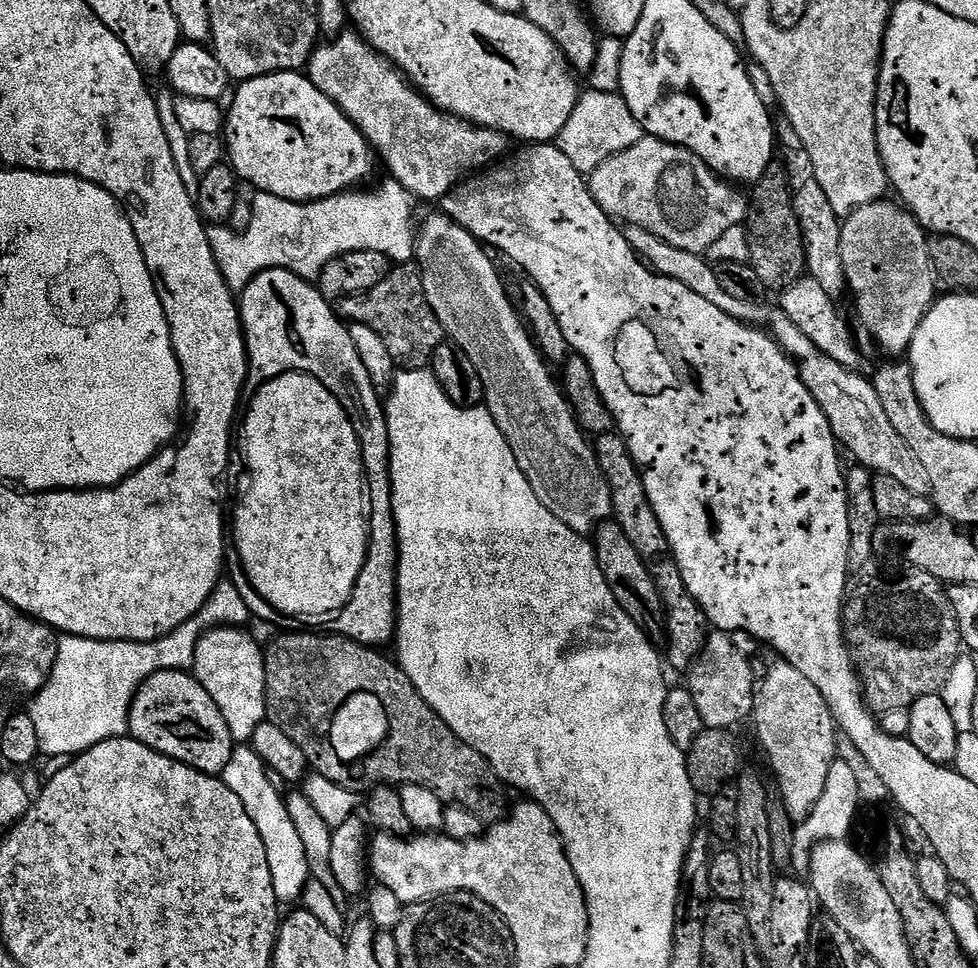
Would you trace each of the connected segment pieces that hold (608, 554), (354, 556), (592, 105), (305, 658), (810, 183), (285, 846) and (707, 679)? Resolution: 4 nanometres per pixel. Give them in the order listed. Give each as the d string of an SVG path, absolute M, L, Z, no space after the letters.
M605 522L596 529L594 533L594 547L598 566L610 586L614 590L614 598L618 598L618 606L630 617L633 622L642 630L642 634L656 649L665 647L666 633L664 630L664 603L660 597L658 586L651 576L651 571L638 558L638 550L630 543L630 538L615 522Z
M284 376L284 380L276 380L276 384L268 384L268 388L260 392L256 408L243 409L238 424L238 452L239 448L252 475L252 485L244 501L237 506L236 521L233 524L231 521L230 528L236 531L238 560L248 560L248 572L252 572L256 588L268 596L268 604L340 604L344 607L348 592L353 592L359 585L356 572L360 572L360 560L369 560L370 545L364 540L364 476L360 476L360 452L356 452L356 436L352 436L352 428L348 428L348 420L344 420L340 404L336 404L336 400L332 400L316 380L308 380L308 376L296 376L296 380L292 380L292 376Z
M581 91L574 114L570 114L570 122L566 122L560 131L558 147L562 154L566 154L566 158L570 158L570 166L582 174L590 174L599 164L606 162L606 158L622 150L630 150L630 146L646 135L624 97L612 92Z
M288 630L280 634L280 637L272 645L267 646L264 653L267 723L278 726L278 730L283 730L297 744L298 750L302 750L302 754L306 754L313 773L330 778L330 782L334 782L346 790L364 794L377 785L403 786L413 784L433 792L437 801L451 802L453 805L466 809L470 814L474 814L482 820L485 825L491 826L505 819L510 812L507 796L509 793L506 791L505 784L498 778L498 774L490 766L490 762L486 762L486 758L482 758L482 754L478 754L478 750L474 750L466 742L457 738L454 730L450 730L450 726L446 726L446 722L442 722L442 718L438 718L438 714L422 698L422 694L418 694L418 690L412 685L410 678L406 678L406 674L400 668L399 663L392 658L387 660L380 652L383 651L335 634L317 634L312 630Z
M808 178L800 189L795 189L792 209L804 239L804 266L807 275L818 282L832 300L839 301L840 295L848 292L846 270L842 270L842 234L840 233L842 218L834 214L834 206L830 206L822 186L818 186L815 178Z
M251 746L233 747L230 762L226 762L222 779L226 787L234 790L234 794L238 794L242 806L246 806L250 822L258 826L262 846L266 846L266 862L270 862L270 878L274 882L277 901L284 906L291 900L299 901L310 879L305 847L302 846L302 839L298 838L293 818L290 818L286 799L282 794L280 796L279 790L276 789L277 781L270 775L262 758L258 758L258 754Z
M714 630L709 633L702 652L688 672L688 689L705 728L730 730L737 727L738 722L747 721L751 717L756 685L756 674L752 672L752 656L756 648L758 649L757 641L745 632L728 633Z

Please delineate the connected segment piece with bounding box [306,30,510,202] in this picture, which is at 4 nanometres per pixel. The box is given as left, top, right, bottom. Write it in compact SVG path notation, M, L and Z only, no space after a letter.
M345 30L331 42L321 43L308 60L306 75L314 86L318 86L318 90L322 90L322 94L329 96L347 114L354 126L358 126L379 163L381 160L388 167L387 175L406 186L417 201L438 202L461 180L503 161L509 155L509 137L440 111L412 86L411 80L399 68L374 51L355 30Z

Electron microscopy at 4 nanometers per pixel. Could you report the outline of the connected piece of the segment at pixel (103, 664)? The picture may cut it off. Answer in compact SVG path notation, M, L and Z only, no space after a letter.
M221 579L215 590L210 594L206 606L187 620L178 630L166 634L157 640L146 642L130 642L129 640L91 640L85 636L59 637L58 658L54 662L54 670L48 675L48 681L39 692L31 697L30 715L34 722L34 730L38 734L40 751L47 756L64 756L75 758L80 753L98 746L98 742L113 740L116 736L129 735L128 711L132 708L132 699L136 692L151 676L159 672L188 672L195 662L195 648L199 640L214 628L239 628L253 619L254 609L246 606L246 598L238 590L231 579Z

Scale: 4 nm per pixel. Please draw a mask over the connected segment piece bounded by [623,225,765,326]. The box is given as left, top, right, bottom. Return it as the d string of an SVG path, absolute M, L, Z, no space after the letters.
M627 225L623 233L630 247L635 250L637 256L653 272L670 278L674 282L682 282L682 286L687 286L689 290L694 290L694 294L699 294L701 298L706 298L706 302L718 306L718 310L730 314L730 318L741 320L743 324L760 326L765 323L763 321L763 307L750 302L738 302L738 298L734 298L731 294L726 294L726 290L722 290L722 286L718 286L715 267L701 253L678 250L674 246L662 242L662 238L653 238L648 231L642 230L641 227Z

